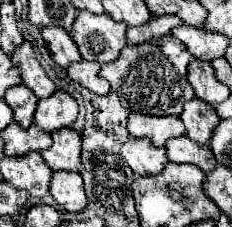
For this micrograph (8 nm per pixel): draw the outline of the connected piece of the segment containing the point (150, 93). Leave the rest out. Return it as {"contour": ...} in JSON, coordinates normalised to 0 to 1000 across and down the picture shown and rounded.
{"contour":[[[703,159],[677,185],[539,203],[496,273],[435,291],[427,326],[478,370],[478,396],[513,414],[513,441],[556,493],[616,493],[642,511],[772,511],[789,458],[841,432],[832,388],[797,344],[823,256],[832,247],[754,159]]]}

